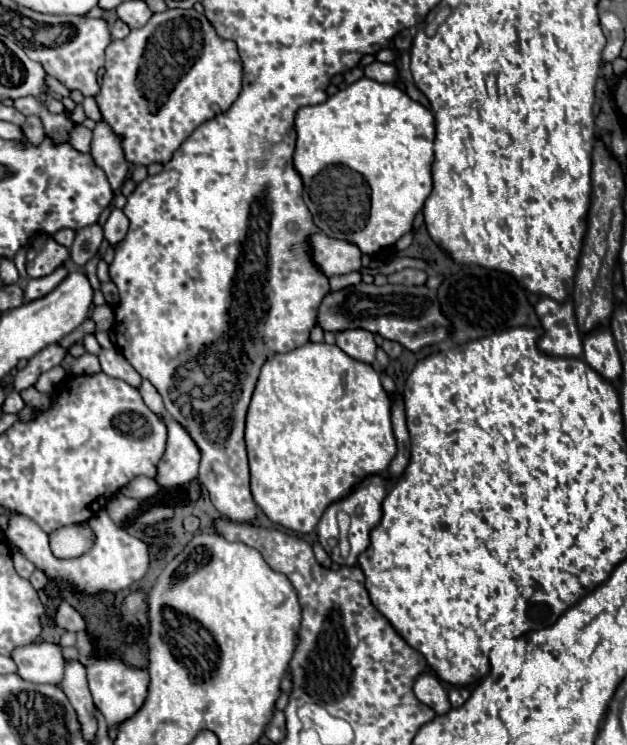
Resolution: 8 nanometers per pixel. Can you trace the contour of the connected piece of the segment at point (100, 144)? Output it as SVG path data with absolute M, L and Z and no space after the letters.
M104 118L96 122L90 154L94 162L106 172L112 190L118 190L128 176L128 160L124 158L120 136L110 128Z

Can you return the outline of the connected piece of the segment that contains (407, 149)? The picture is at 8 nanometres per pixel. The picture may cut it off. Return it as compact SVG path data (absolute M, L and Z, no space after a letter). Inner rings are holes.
M362 78L322 104L302 106L296 112L296 134L294 166L304 180L306 194L320 214L314 222L326 236L348 240L360 246L364 254L374 254L394 246L400 236L412 230L416 214L432 192L432 148L436 128L428 108L420 106L392 84ZM330 166L350 168L362 176L366 186L356 190L344 180L340 180L340 184L322 184L326 182L322 180L324 170ZM322 196L330 202L338 202L340 196L344 198L340 220L324 218Z

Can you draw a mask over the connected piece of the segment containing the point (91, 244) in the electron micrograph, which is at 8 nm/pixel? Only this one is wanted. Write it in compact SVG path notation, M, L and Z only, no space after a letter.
M92 224L92 226L86 226L84 230L78 230L76 240L70 248L70 260L76 266L84 266L90 258L98 254L102 240L104 240L104 232L100 224Z

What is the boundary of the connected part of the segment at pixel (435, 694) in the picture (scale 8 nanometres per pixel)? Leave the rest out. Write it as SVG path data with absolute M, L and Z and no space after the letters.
M428 672L420 674L414 682L414 694L420 702L424 702L426 706L432 706L436 714L446 714L450 710L448 694L442 682L434 674L428 674Z

